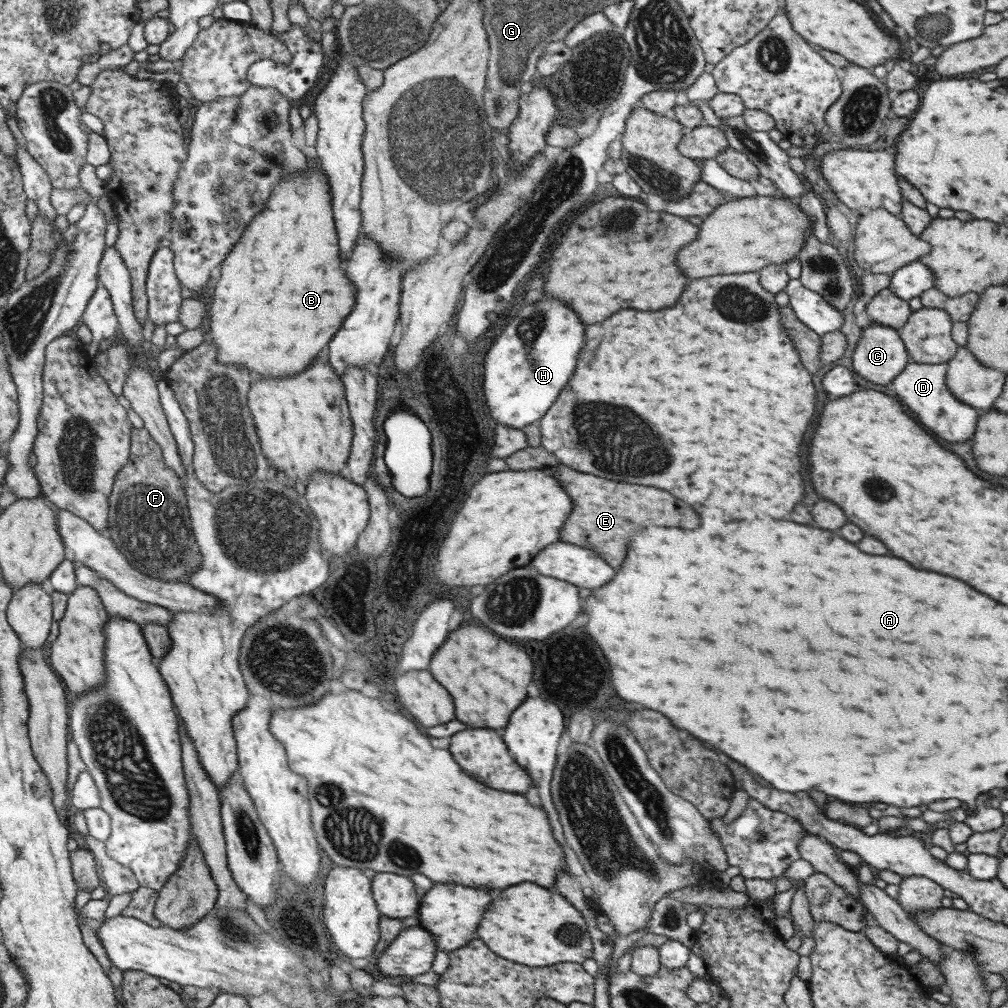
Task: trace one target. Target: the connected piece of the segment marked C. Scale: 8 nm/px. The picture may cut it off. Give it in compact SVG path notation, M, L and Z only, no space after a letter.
M869 323L860 332L851 360L853 372L885 386L903 370L909 358L896 329Z

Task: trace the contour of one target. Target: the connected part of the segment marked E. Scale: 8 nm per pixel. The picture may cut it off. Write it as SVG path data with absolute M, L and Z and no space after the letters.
M555 464L553 476L561 482L563 490L573 500L573 512L567 518L567 524L563 526L559 538L561 542L577 544L581 548L589 548L611 566L619 568L625 556L627 540L633 532L639 532L645 526L675 526L675 528L697 528L699 518L693 508L687 504L681 504L681 500L669 496L667 492L661 492L657 488L645 488L637 484L623 484L623 482L611 482L601 480L591 474L581 474L575 470L569 470L565 466Z

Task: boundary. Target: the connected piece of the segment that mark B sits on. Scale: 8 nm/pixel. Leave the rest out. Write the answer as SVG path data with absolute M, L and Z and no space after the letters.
M307 168L294 172L291 176L284 178L281 183L273 187L271 196L266 200L263 210L249 221L245 232L241 233L240 239L231 247L227 256L221 263L219 268L219 280L213 286L213 296L209 302L209 308L206 313L209 314L209 336L211 342L216 348L216 360L221 364L239 364L239 366L247 368L251 375L262 376L263 378L285 378L286 376L295 376L303 372L314 360L317 354L327 346L328 340L337 332L341 326L343 319L349 314L352 309L355 297L354 286L350 280L343 274L341 270L341 260L339 260L340 252L336 230L334 227L332 210L331 210L331 194L329 193L329 183L326 181L326 176L320 172L320 168Z

